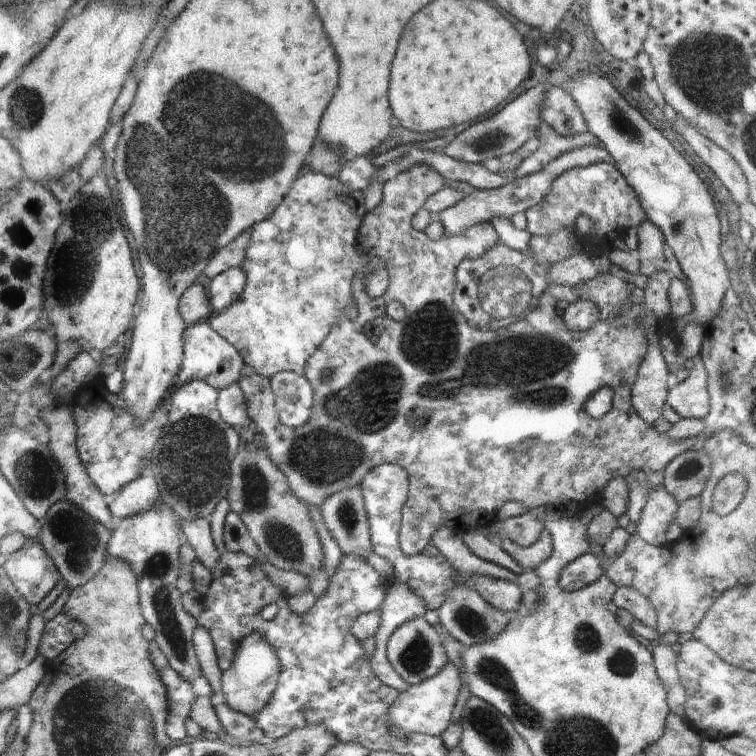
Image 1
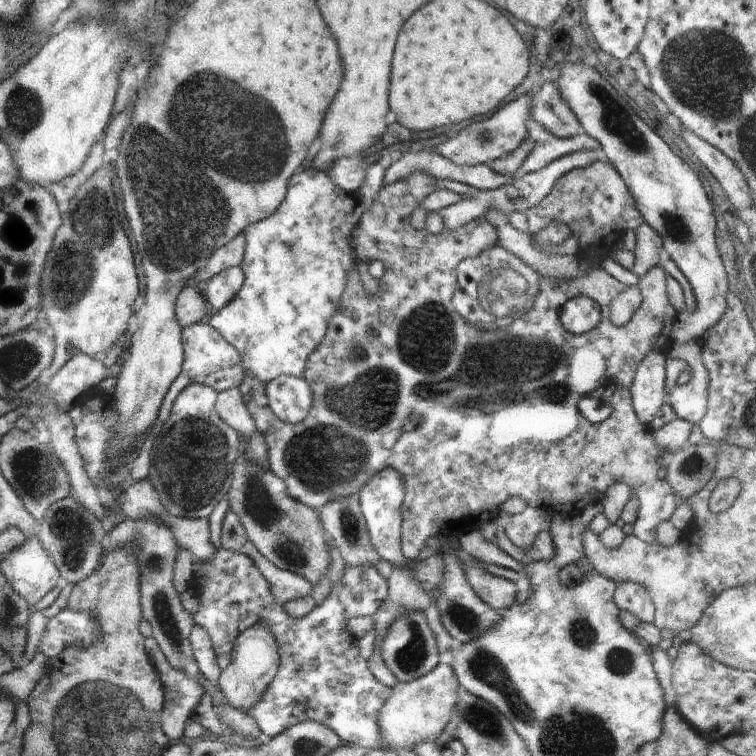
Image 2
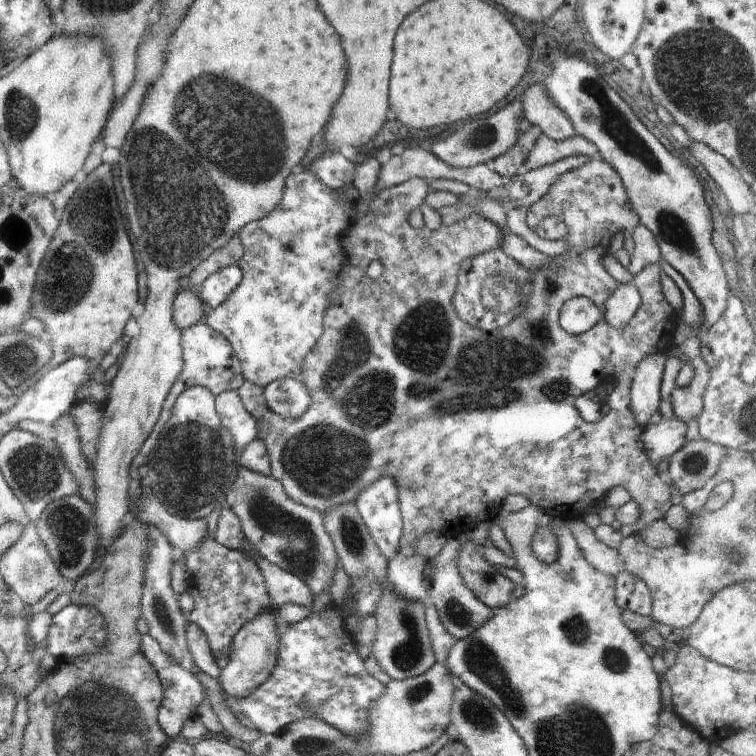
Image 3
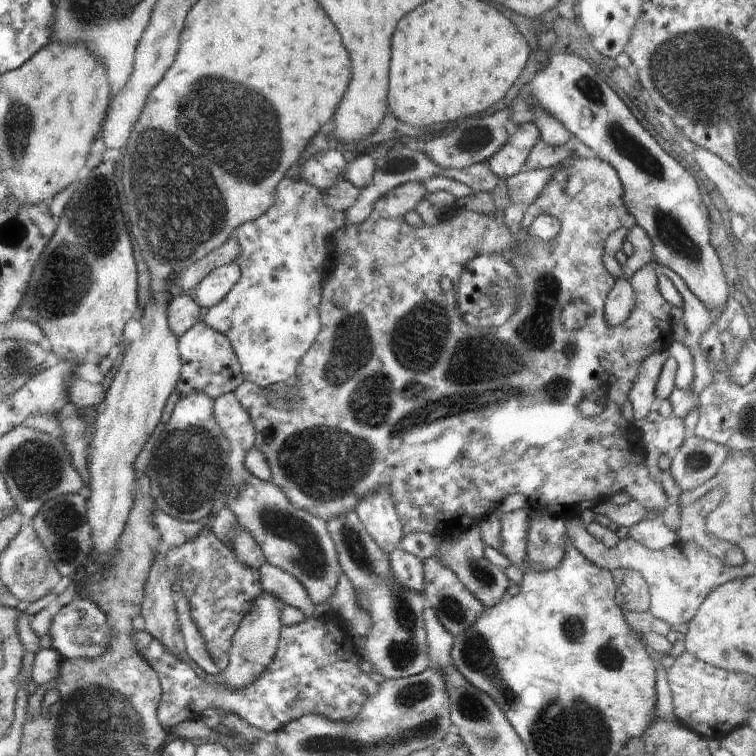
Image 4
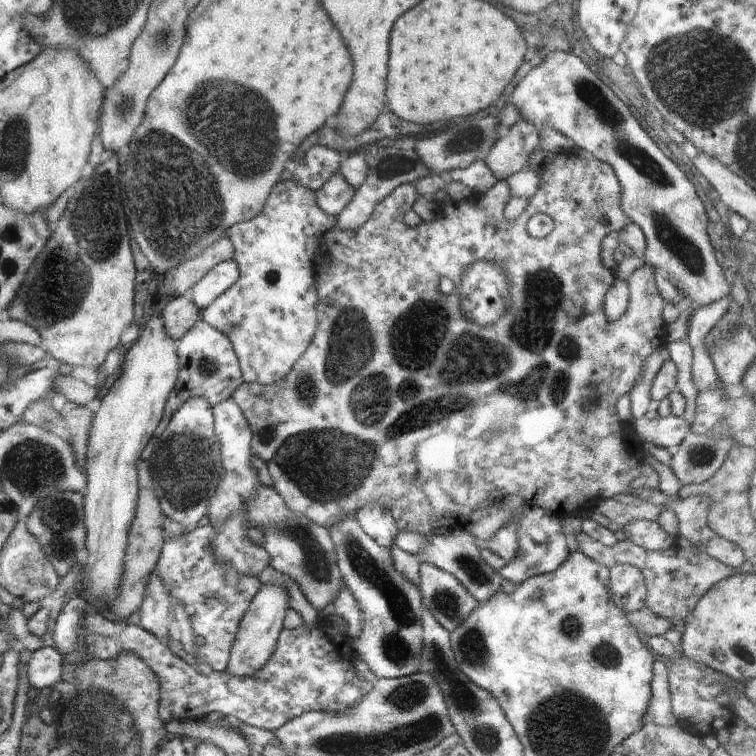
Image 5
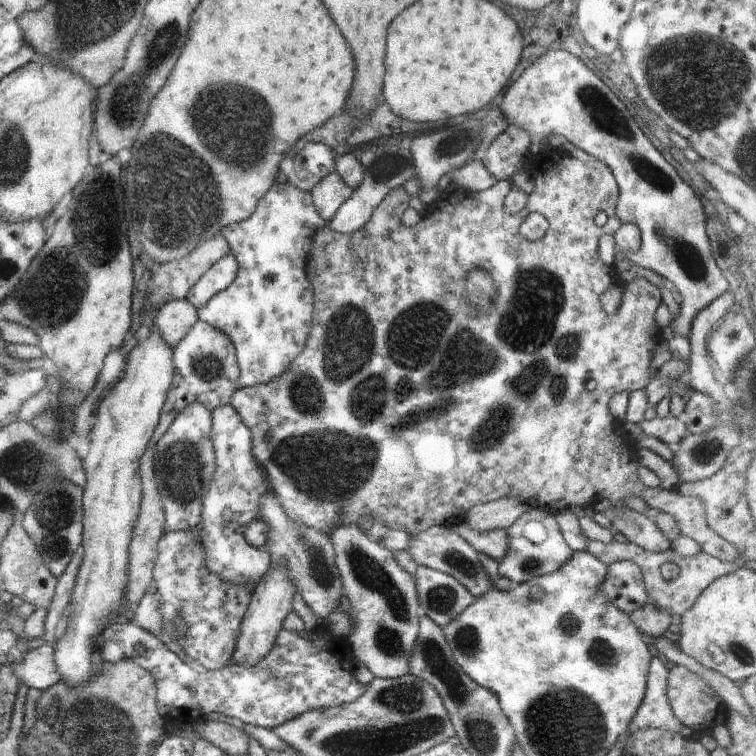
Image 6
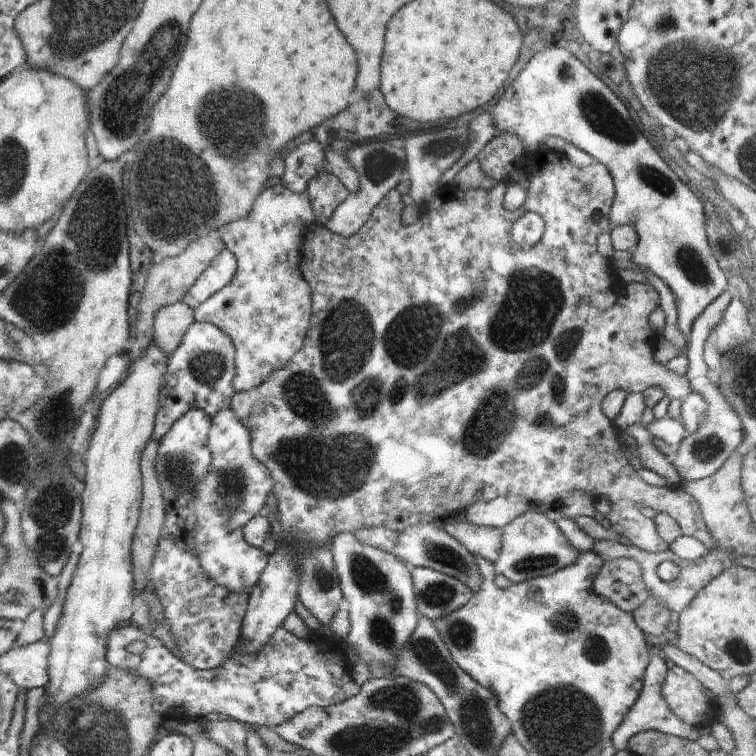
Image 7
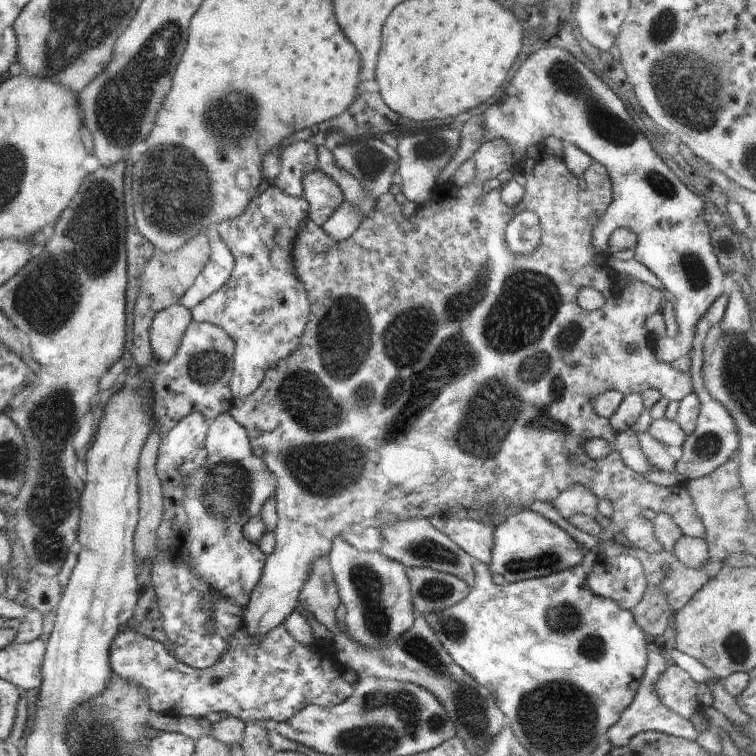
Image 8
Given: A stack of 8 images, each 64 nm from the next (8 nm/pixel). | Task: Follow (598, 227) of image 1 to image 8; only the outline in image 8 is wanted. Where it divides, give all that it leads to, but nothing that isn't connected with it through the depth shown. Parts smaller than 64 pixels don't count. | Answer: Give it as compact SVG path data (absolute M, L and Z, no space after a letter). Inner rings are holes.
M496 138L484 141L473 156L476 176L470 184L462 187L449 184L442 187L441 190L436 191L434 201L417 206L416 214L412 218L404 216L401 204L388 192L375 200L370 214L360 222L356 232L344 240L332 240L326 236L326 232L321 227L332 214L340 211L345 202L344 194L341 194L336 182L318 168L302 178L303 196L309 204L309 218L304 218L300 223L296 240L294 240L292 258L294 258L296 277L304 284L308 300L310 300L308 324L300 338L300 346L288 358L280 360L274 368L268 368L268 372L264 372L262 384L250 396L233 398L230 410L232 418L248 432L252 452L261 458L264 464L267 464L268 470L276 477L277 482L274 498L276 498L278 522L273 530L276 545L274 551L267 555L260 580L243 610L243 627L250 636L264 638L270 630L282 625L292 614L298 604L302 586L308 580L312 564L318 558L327 556L334 539L348 524L384 528L400 520L428 519L436 512L446 514L454 507L478 510L478 508L492 506L500 500L512 506L524 506L524 509L528 509L536 507L539 503L551 503L570 486L580 484L599 499L618 500L622 494L630 494L632 502L640 502L638 506L650 508L657 513L669 514L684 535L705 538L705 526L696 512L692 497L686 492L686 487L661 487L650 484L641 474L628 468L616 450L598 459L591 459L584 450L584 444L592 438L602 438L611 445L618 433L612 428L609 419L598 416L592 408L594 397L600 393L618 390L624 396L634 394L639 397L645 390L658 389L663 400L669 402L682 400L693 392L688 372L678 371L674 366L670 366L670 363L656 358L654 339L645 327L646 319L652 316L652 313L662 311L666 294L634 278L623 287L620 296L612 296L613 284L608 274L612 272L612 267L607 262L608 255L596 252L592 244L592 230L598 226L600 218L613 199L612 182L606 168L595 161L583 174L577 176L566 168L562 157L550 156L543 147L537 145L524 152L524 159L528 160L526 163L517 166L513 156L514 152L508 140ZM517 169L525 175L527 184L521 204L510 208L502 202L501 187L485 192L483 186L486 180L496 178L500 172ZM481 197L482 201L478 203L477 200ZM522 211L535 212L543 232L540 244L529 255L514 254L510 252L506 244L506 226L518 212ZM475 220L478 222L477 226L473 226ZM580 288L595 288L602 292L604 306L593 311L580 308L576 302L576 294L580 292Z

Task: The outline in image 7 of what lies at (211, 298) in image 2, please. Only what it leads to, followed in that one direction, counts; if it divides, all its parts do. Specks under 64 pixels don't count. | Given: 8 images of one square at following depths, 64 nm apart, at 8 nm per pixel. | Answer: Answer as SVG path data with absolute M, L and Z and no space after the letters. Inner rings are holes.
M225 248L212 260L212 264L200 274L198 280L192 284L181 301L195 309L202 302L208 300L212 294L230 284L236 274L236 269L236 257Z

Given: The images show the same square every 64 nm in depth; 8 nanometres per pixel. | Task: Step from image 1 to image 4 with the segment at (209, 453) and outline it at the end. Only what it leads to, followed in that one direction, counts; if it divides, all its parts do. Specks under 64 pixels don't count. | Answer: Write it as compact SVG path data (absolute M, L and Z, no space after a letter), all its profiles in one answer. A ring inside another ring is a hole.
M190 392L188 396L180 398L174 406L171 417L168 419L164 430L156 441L152 450L150 462L146 466L145 475L150 481L150 494L154 502L168 516L184 522L202 521L212 515L226 502L228 495L228 440L224 438L218 422L214 416L214 401L206 392Z

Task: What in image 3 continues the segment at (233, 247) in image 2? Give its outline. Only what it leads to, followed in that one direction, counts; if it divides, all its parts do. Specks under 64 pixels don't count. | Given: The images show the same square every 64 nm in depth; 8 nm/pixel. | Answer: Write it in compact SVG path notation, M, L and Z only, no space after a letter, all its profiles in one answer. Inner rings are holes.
M234 235L228 244L212 252L204 262L200 263L198 268L192 270L190 276L187 276L183 282L184 286L191 287L194 284L200 286L203 280L206 280L208 276L212 276L214 272L218 272L221 268L237 265L242 255L243 246L241 240L238 235Z

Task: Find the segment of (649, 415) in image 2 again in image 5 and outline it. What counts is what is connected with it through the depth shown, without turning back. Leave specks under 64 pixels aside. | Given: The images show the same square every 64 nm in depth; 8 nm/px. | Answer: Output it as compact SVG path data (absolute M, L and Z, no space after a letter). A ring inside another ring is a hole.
M658 347L646 358L643 368L643 378L629 392L631 402L631 416L629 421L633 422L633 420L644 417L644 414L649 410L652 381L662 367L663 362L666 362L668 359L670 359L670 352L668 352L667 347Z

